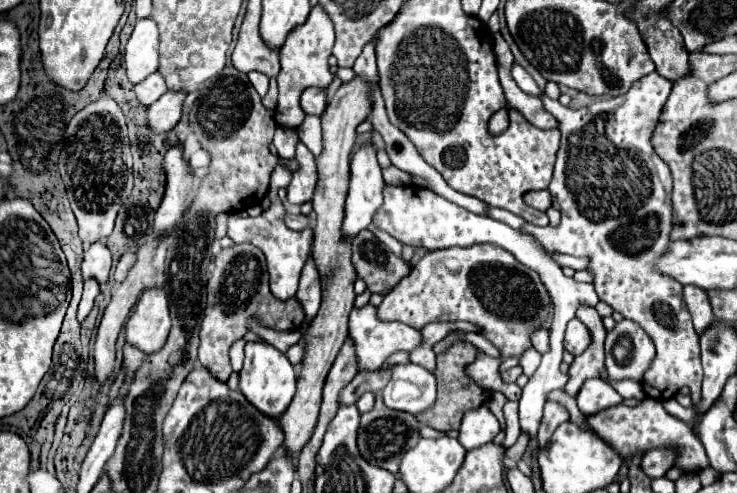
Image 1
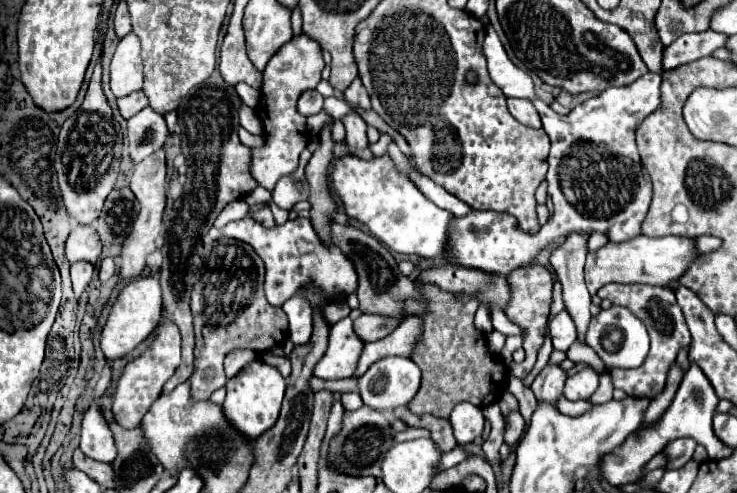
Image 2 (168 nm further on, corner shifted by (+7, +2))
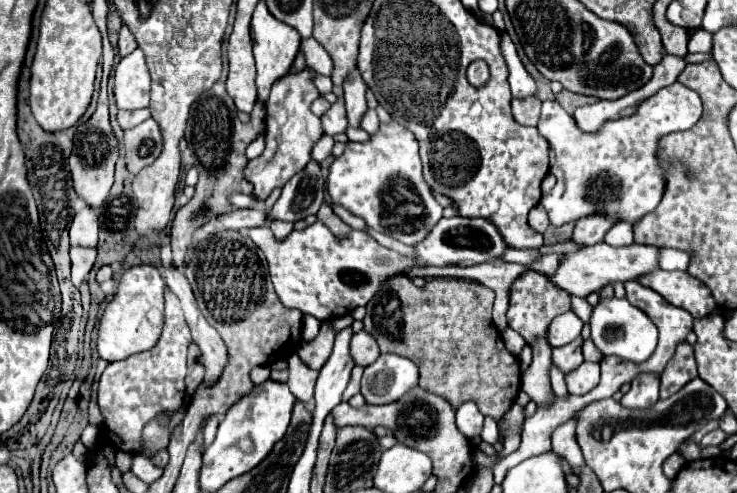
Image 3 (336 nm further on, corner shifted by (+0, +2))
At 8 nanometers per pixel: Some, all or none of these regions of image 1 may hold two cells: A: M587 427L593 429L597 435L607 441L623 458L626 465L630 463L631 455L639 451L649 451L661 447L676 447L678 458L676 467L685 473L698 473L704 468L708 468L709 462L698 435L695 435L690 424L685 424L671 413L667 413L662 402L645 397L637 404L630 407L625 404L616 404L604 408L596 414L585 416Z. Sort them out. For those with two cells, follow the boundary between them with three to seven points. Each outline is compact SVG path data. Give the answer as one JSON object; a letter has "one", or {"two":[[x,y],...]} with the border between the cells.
{"A":"one"}

